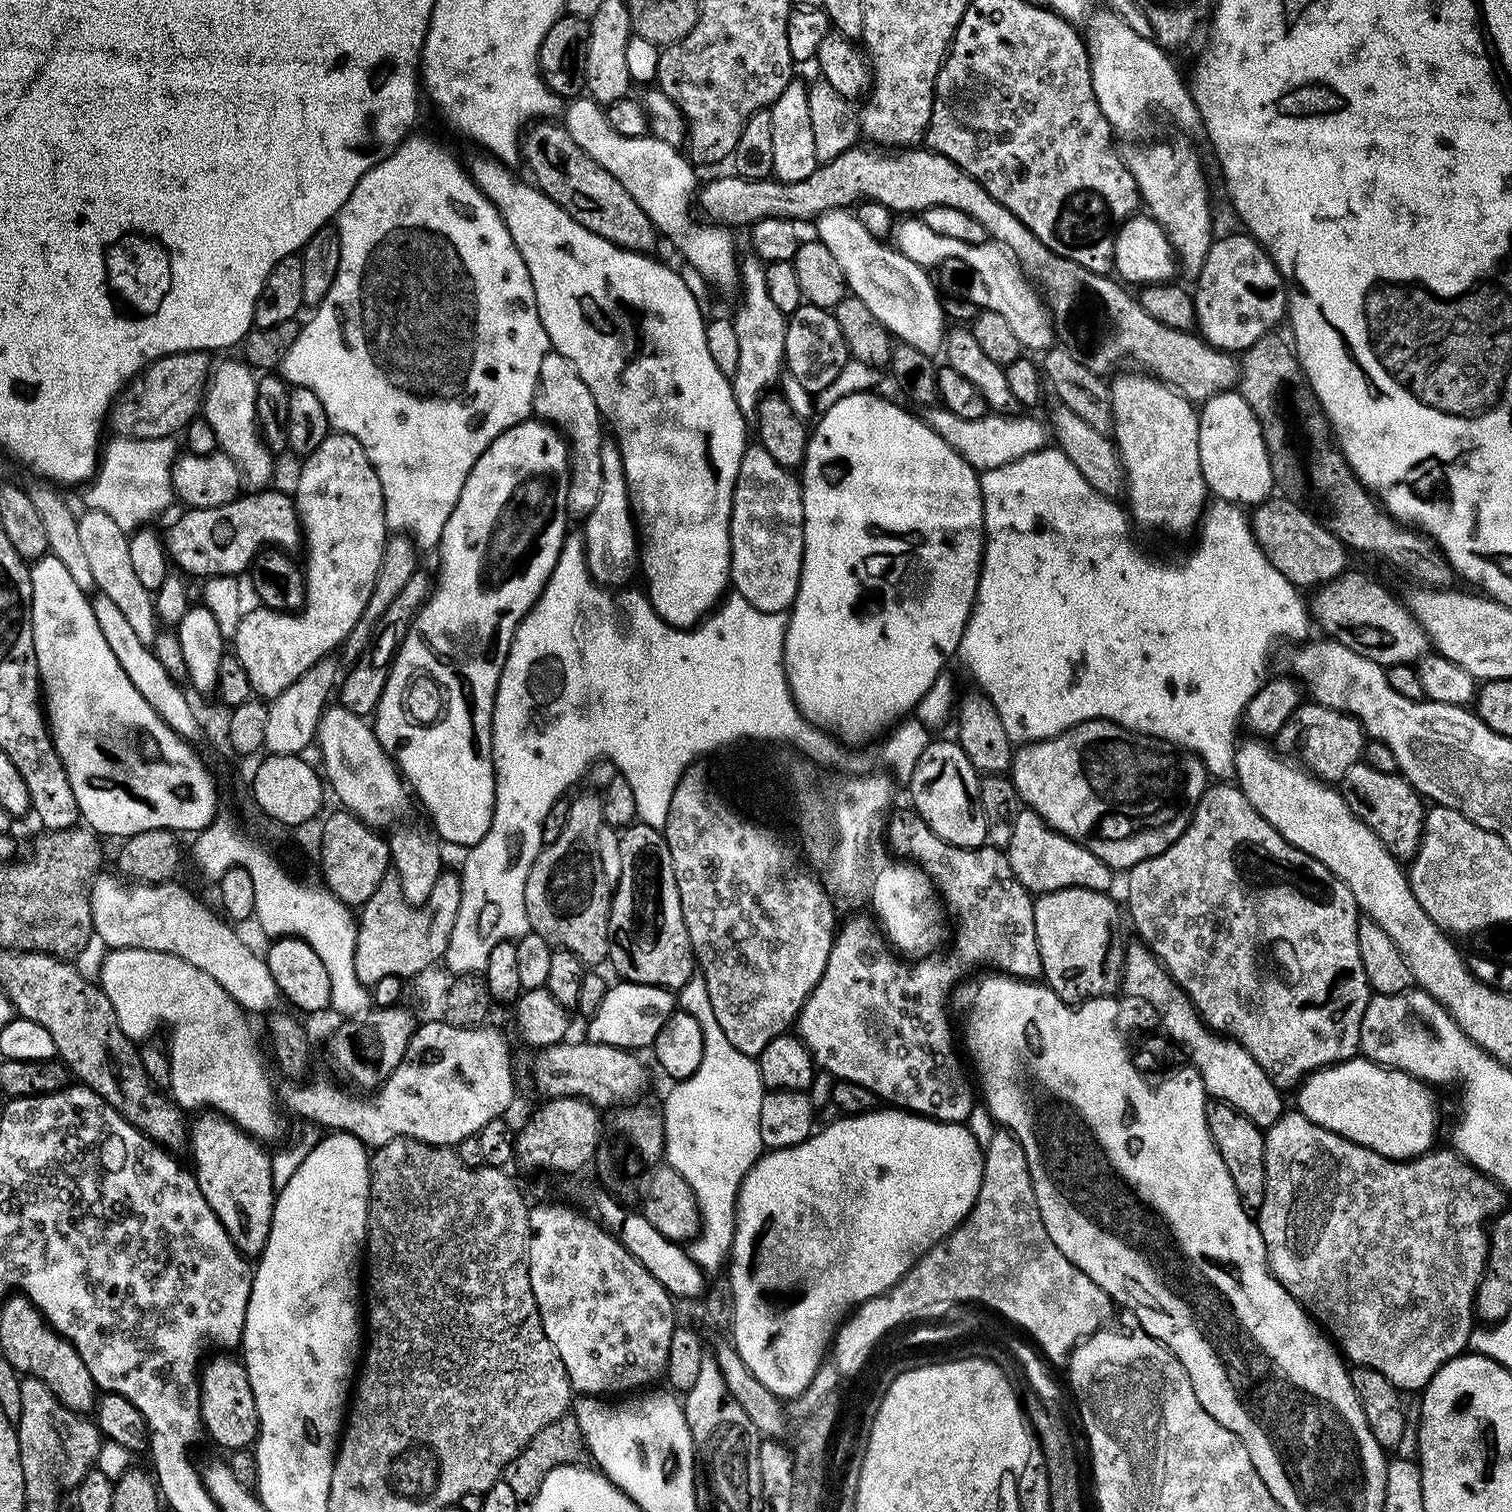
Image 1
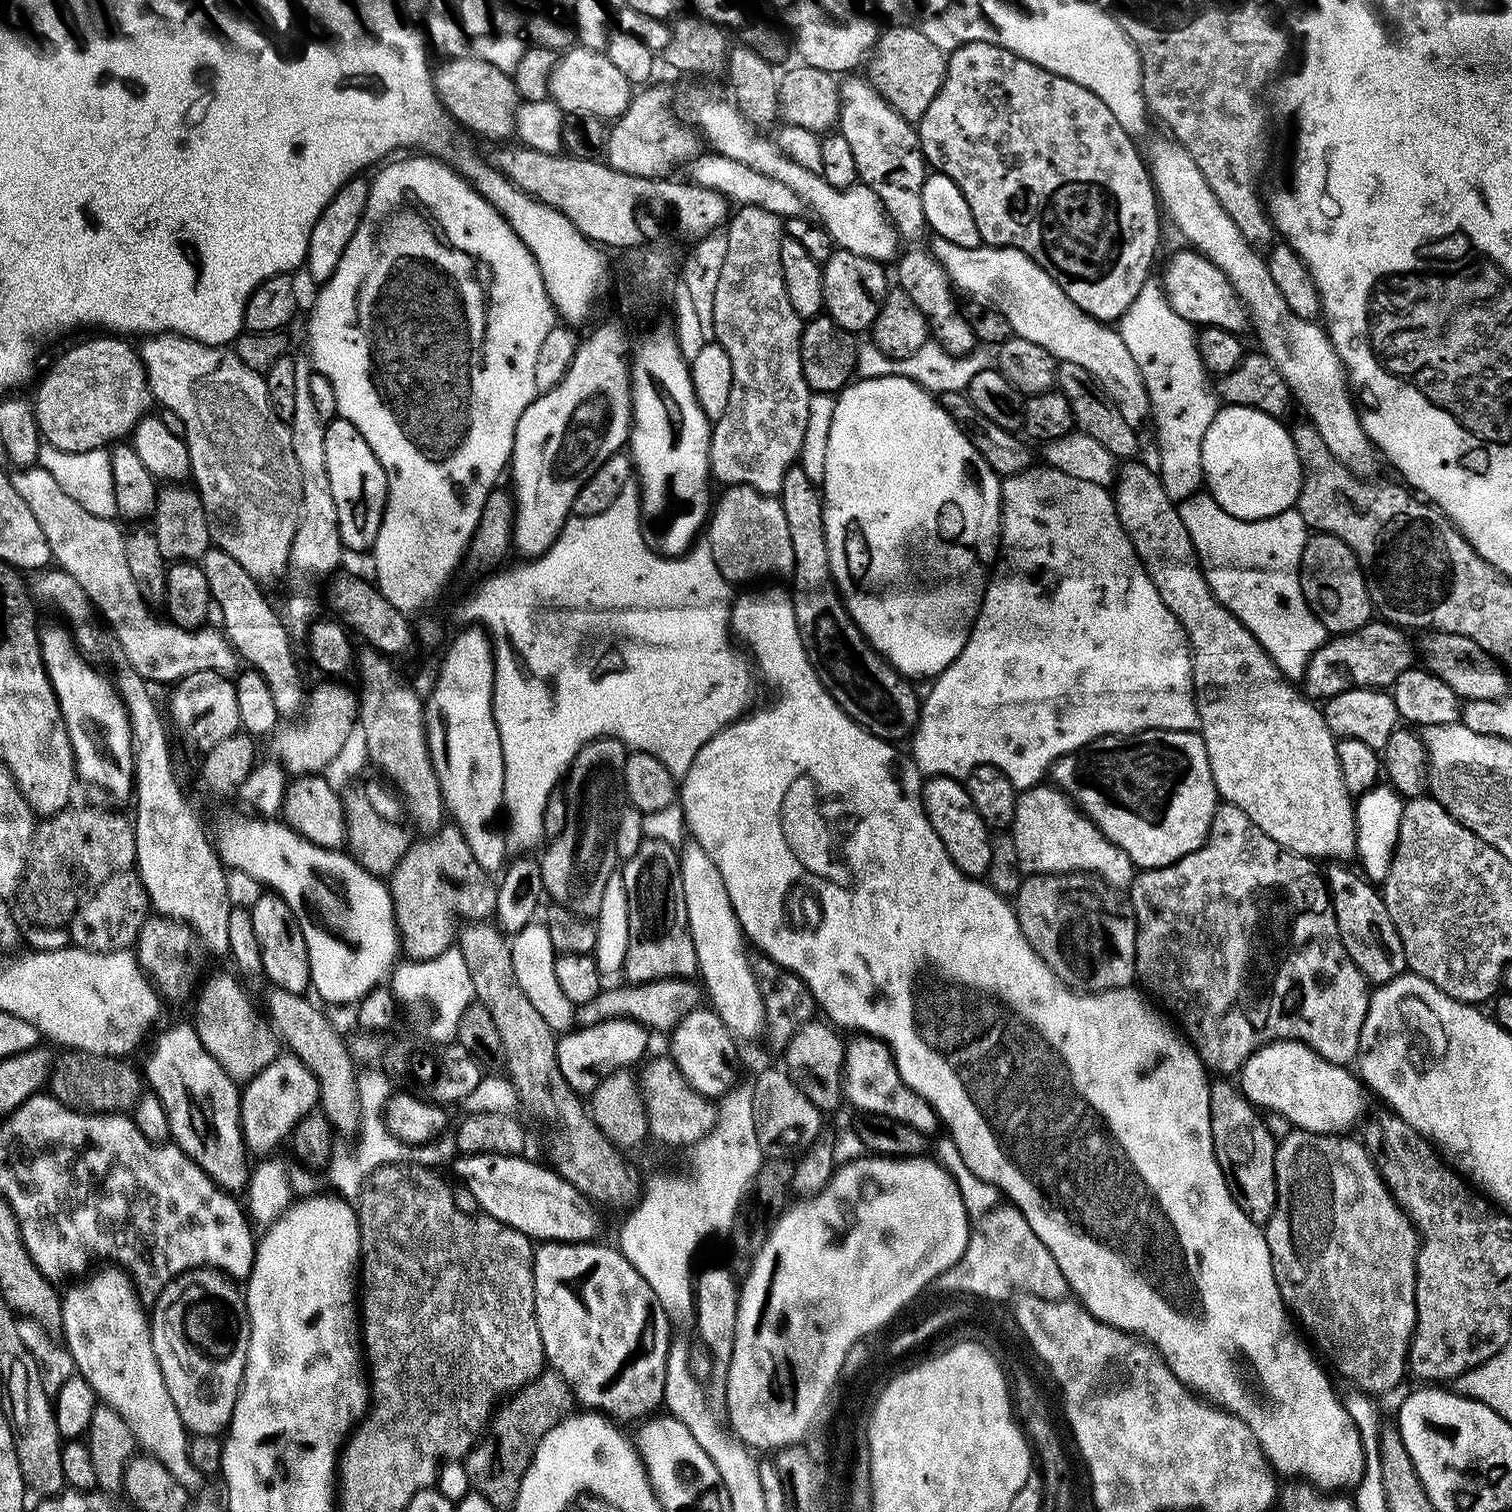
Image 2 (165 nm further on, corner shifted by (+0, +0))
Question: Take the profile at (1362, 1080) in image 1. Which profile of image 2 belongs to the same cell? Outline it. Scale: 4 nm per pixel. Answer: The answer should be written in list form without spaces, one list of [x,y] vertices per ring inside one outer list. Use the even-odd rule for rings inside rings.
[[[1273,1040],[1252,1053],[1238,1073],[1238,1087],[1245,1098],[1257,1109],[1269,1108],[1292,1123],[1291,1127],[1306,1132],[1344,1134],[1356,1124],[1356,1119],[1364,1112],[1364,1092],[1366,1088],[1355,1075],[1348,1073],[1347,1067],[1321,1060],[1317,1052],[1298,1040]]]

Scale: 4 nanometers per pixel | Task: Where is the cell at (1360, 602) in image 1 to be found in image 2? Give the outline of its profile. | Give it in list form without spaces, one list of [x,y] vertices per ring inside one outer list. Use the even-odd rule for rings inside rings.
[[[1449,632],[1429,633],[1422,642],[1425,669],[1444,680],[1464,700],[1503,699],[1509,693],[1505,669],[1476,642]]]

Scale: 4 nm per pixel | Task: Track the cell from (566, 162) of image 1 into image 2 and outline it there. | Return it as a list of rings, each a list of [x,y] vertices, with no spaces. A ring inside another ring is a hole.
[[[471,54],[444,58],[441,61],[440,65],[435,65],[432,84],[442,106],[456,119],[461,129],[469,133],[472,131],[476,136],[485,136],[488,140],[507,141],[504,139],[511,137],[515,131],[516,111],[520,105],[511,75]]]

